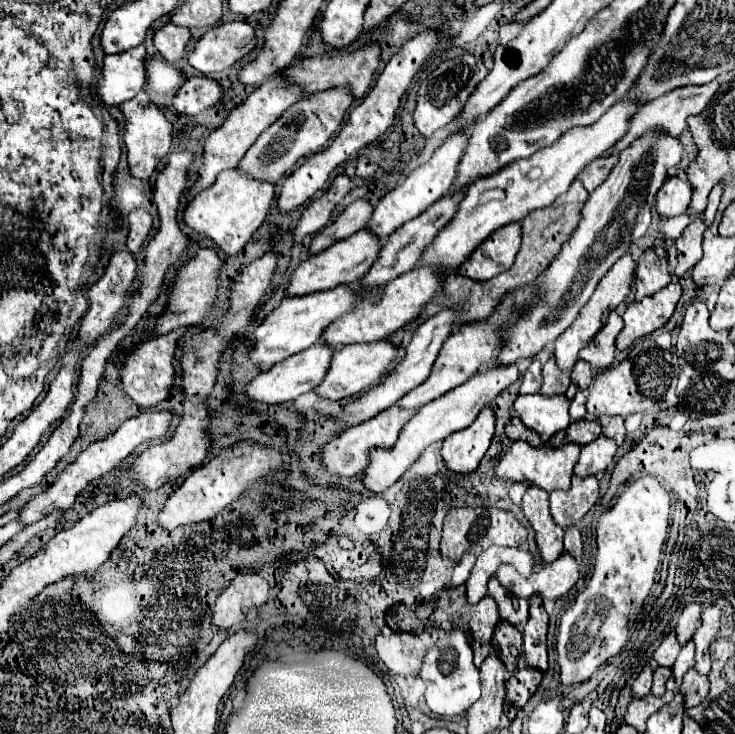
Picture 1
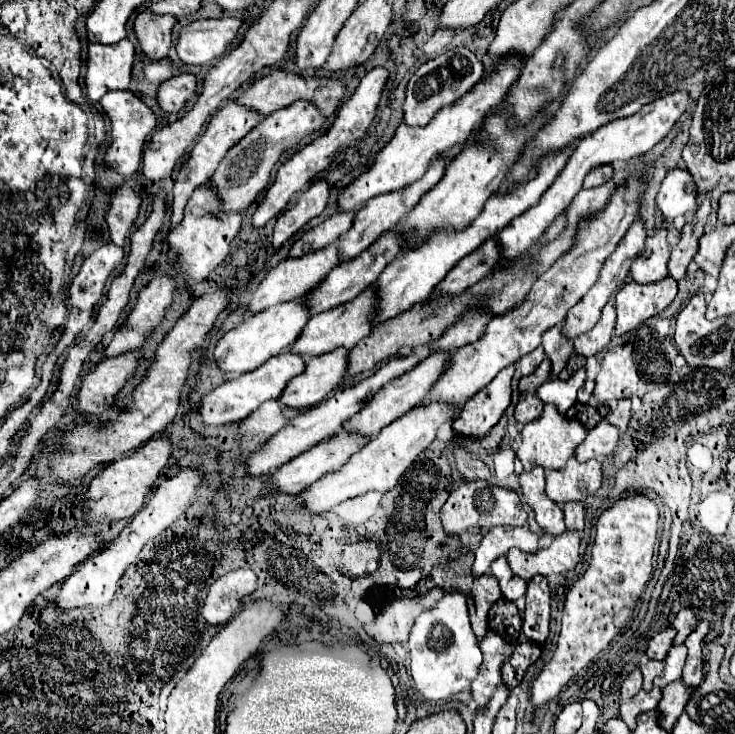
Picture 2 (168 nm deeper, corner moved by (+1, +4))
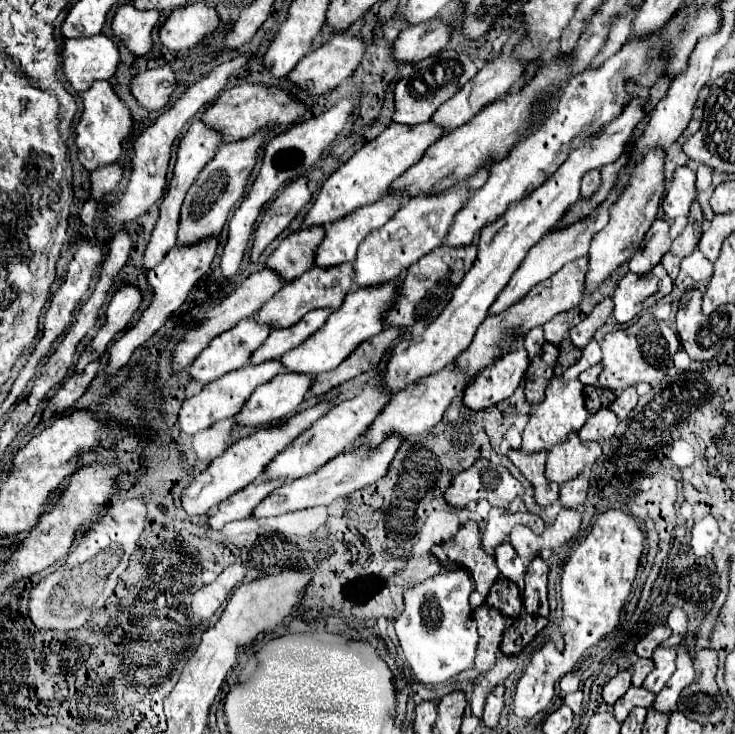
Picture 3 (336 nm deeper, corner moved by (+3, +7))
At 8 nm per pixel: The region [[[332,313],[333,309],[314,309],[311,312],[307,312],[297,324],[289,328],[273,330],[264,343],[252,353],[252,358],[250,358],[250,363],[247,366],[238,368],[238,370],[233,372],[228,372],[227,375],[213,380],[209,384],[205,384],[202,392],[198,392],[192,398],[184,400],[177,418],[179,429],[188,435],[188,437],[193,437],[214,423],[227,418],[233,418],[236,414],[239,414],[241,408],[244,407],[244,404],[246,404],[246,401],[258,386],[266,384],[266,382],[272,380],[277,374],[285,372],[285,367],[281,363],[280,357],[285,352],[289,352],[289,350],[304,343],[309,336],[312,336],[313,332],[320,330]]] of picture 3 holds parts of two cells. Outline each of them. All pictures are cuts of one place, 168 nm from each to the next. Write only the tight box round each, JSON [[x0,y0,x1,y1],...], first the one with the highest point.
[[250,309,333,364],[177,359,285,437]]

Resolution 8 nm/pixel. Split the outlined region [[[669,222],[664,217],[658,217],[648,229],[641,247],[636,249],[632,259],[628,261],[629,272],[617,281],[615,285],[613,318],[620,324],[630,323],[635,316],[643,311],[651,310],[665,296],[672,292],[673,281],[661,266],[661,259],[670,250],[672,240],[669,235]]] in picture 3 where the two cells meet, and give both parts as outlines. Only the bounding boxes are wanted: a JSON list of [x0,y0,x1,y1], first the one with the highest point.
[[628,217,672,275],[613,264,673,324]]

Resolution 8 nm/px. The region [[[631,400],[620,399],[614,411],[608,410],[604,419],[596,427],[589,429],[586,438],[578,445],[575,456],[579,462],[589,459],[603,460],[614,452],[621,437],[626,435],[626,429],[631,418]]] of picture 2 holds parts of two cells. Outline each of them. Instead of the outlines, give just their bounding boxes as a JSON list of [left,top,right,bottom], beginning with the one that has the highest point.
[[605,399,631,436],[575,419,622,462]]

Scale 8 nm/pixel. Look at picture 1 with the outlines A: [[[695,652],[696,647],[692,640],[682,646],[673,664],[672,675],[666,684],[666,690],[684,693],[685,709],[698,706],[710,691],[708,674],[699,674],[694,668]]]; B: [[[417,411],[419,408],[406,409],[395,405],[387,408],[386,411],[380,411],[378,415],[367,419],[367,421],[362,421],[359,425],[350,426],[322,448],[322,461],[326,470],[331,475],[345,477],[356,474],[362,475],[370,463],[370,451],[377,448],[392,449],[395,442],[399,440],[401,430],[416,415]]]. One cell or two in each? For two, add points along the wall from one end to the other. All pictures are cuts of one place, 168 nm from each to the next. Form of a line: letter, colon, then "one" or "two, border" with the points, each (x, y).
A: two, border (693, 668), (682, 677), (678, 687), (679, 691)
B: one

